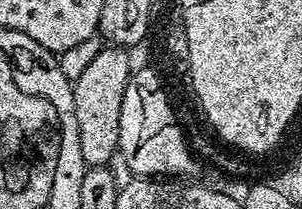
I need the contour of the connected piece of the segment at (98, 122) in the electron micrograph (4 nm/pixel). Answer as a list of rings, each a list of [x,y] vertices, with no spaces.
[[[105,48],[73,79],[74,115],[80,136],[80,156],[87,167],[106,166],[118,154],[120,140],[120,104],[124,104],[124,88],[132,73],[125,49]]]

